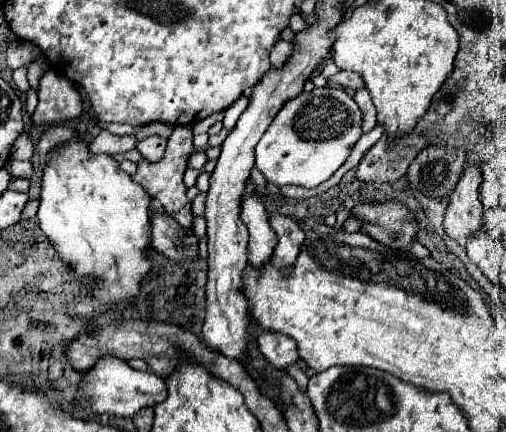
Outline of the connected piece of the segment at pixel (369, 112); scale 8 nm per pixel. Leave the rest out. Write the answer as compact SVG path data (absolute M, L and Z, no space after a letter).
M358 89L354 93L354 99L356 99L356 103L358 103L358 107L360 107L362 115L364 115L364 119L362 119L362 131L368 133L376 125L376 107L374 107L374 103L372 103L372 99L370 99L370 95L368 95L366 89Z

